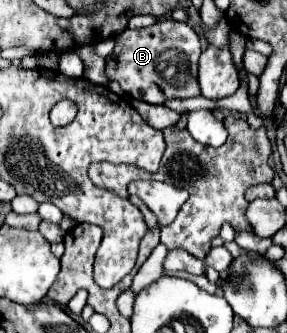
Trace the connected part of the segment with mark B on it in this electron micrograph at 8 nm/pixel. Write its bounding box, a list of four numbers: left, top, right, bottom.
[106,19,200,105]

